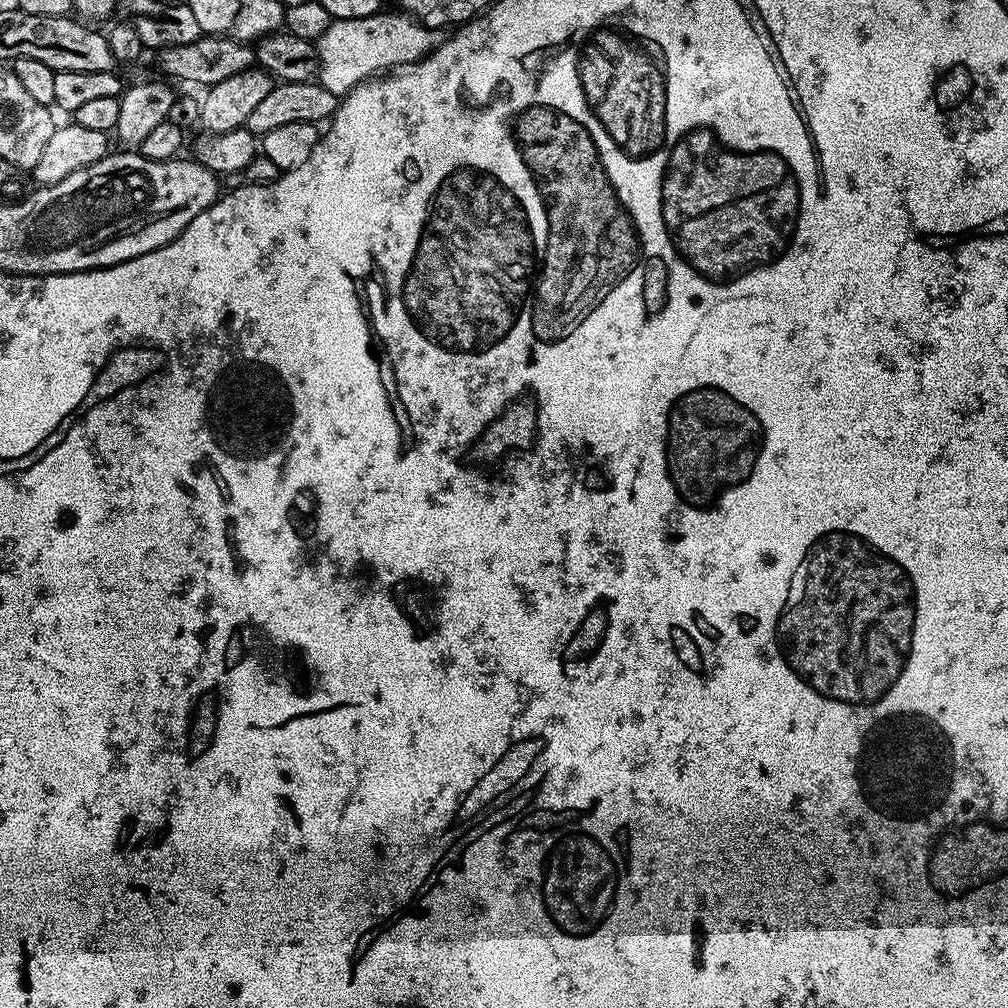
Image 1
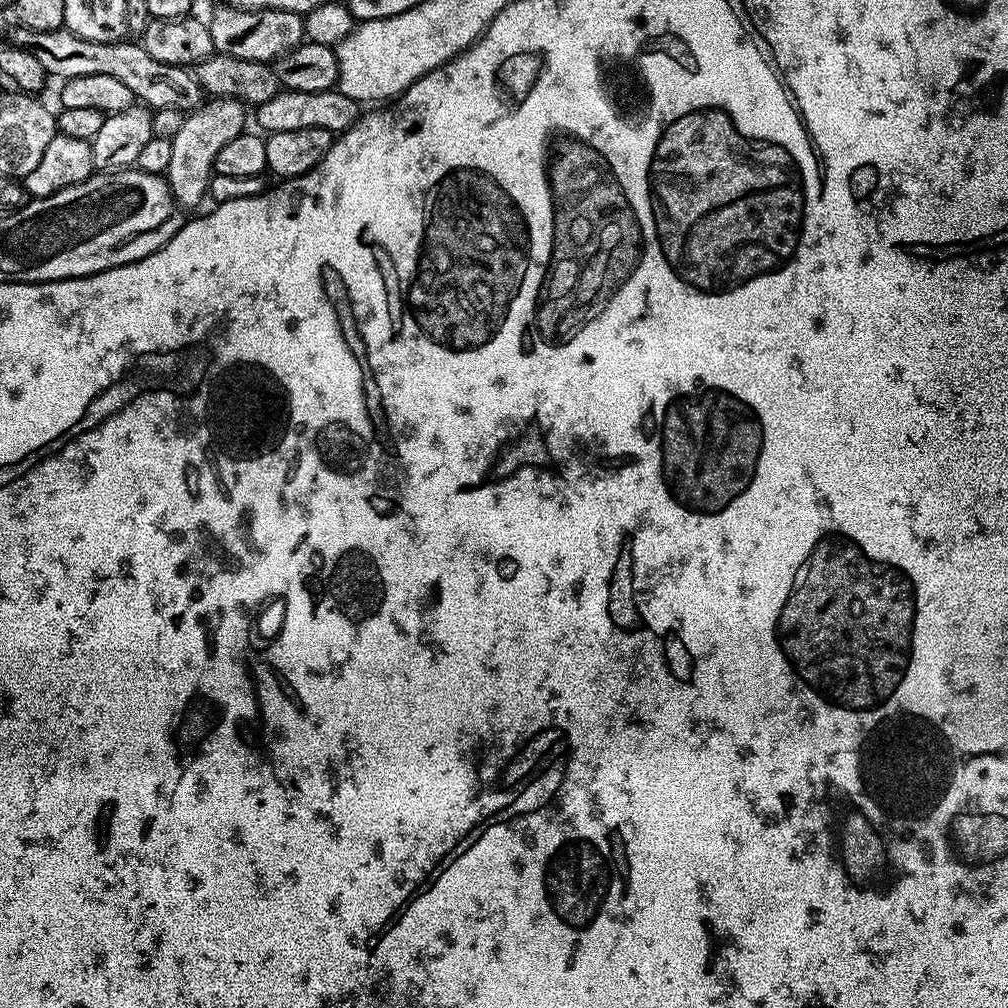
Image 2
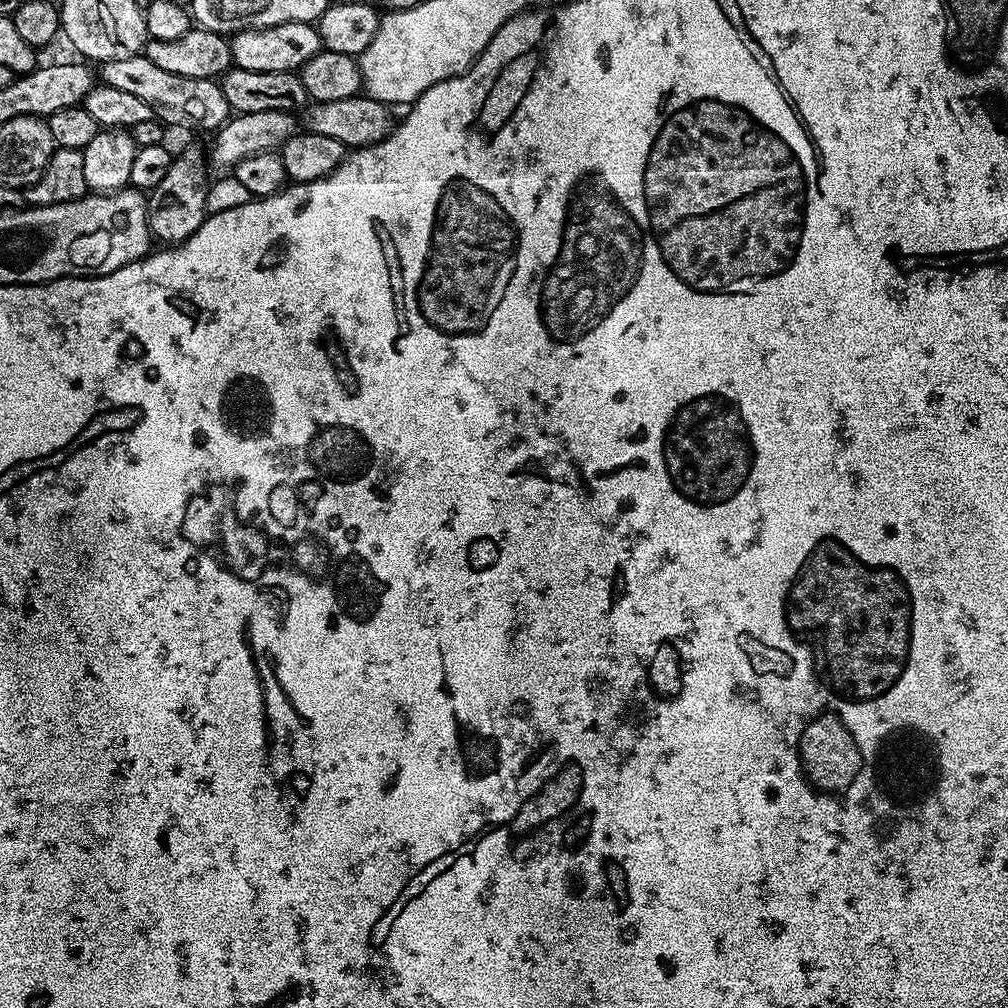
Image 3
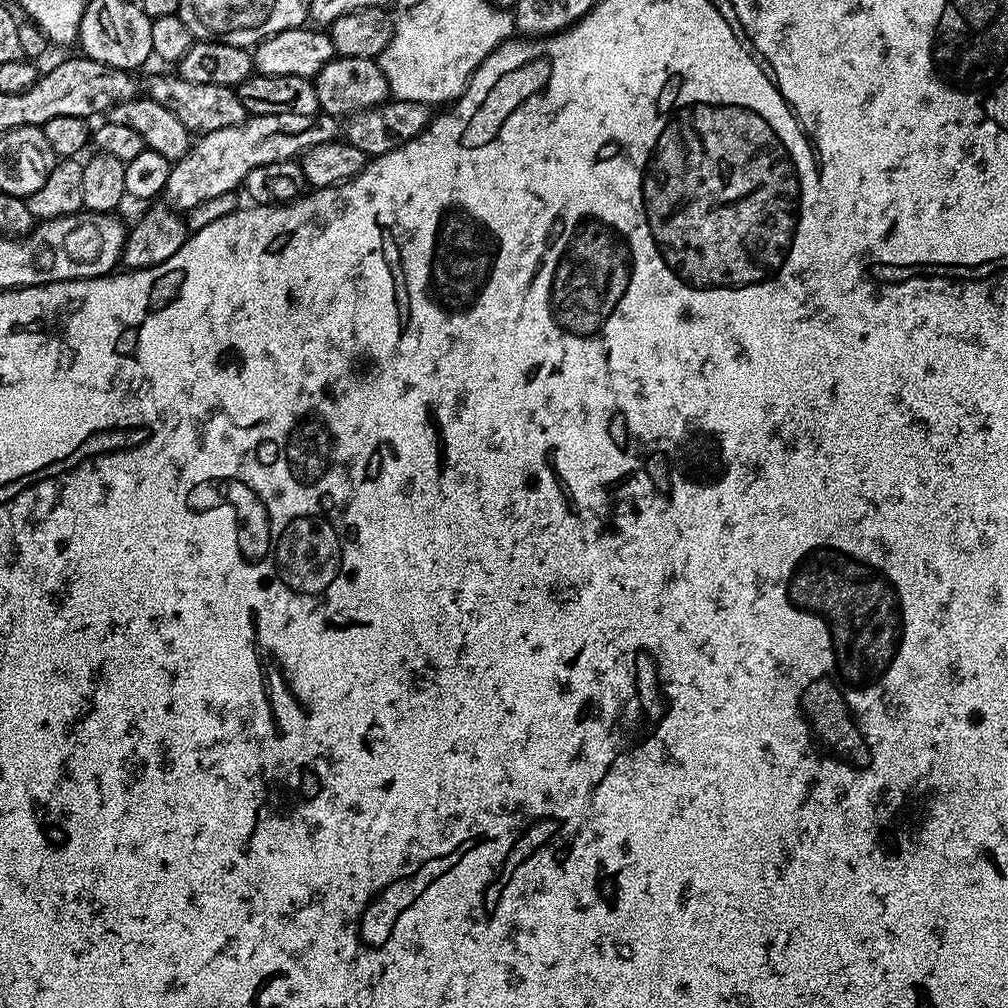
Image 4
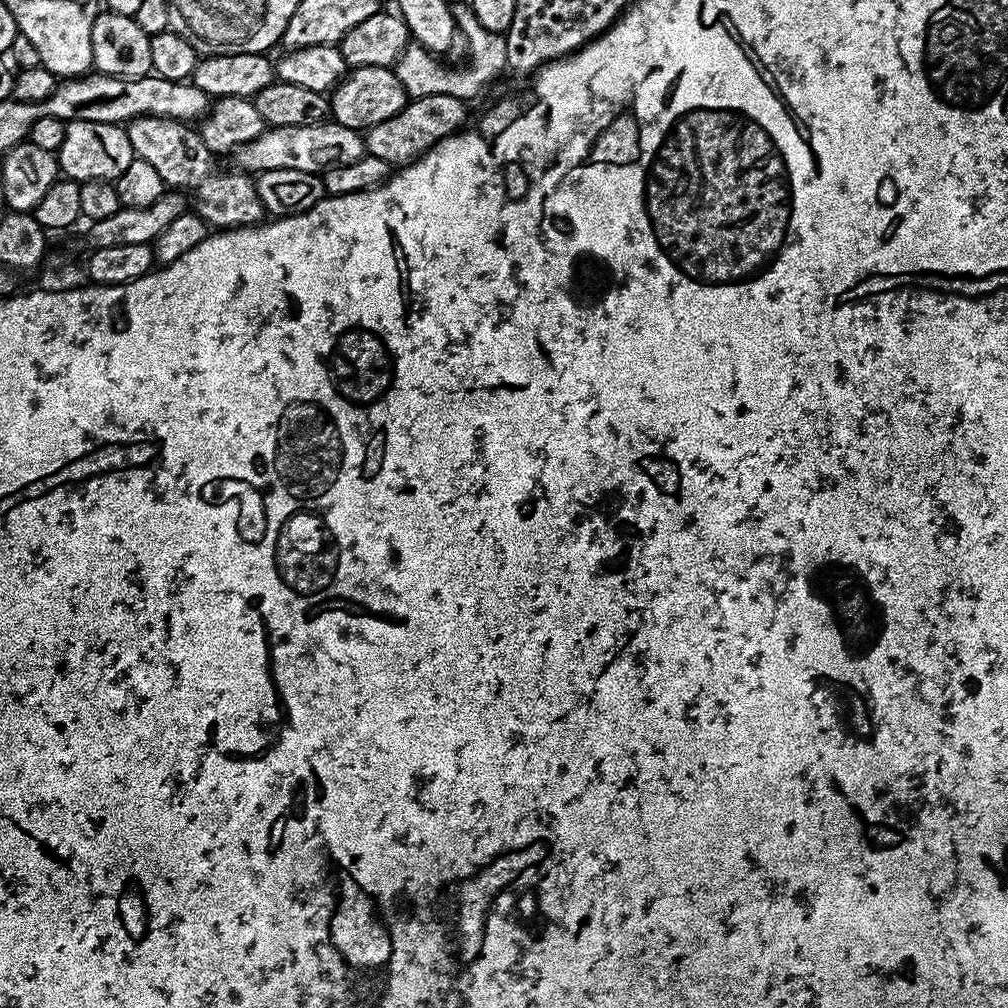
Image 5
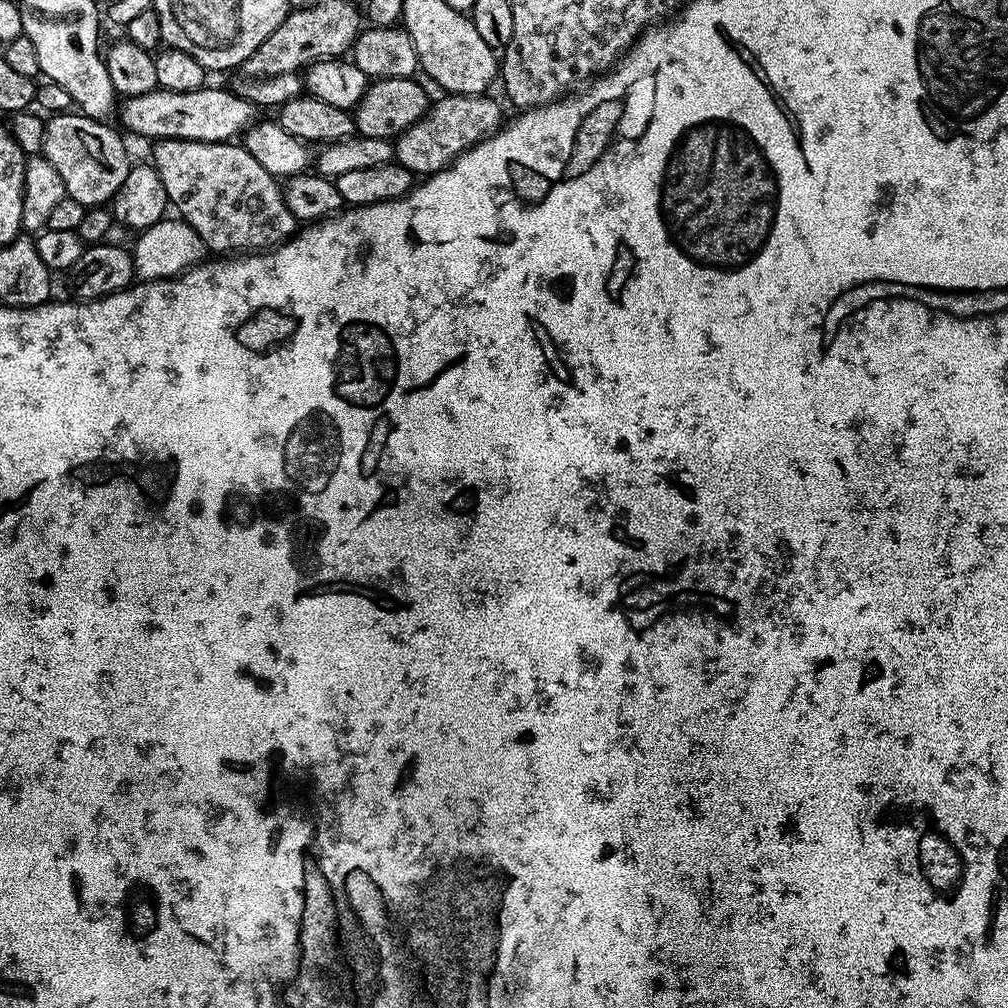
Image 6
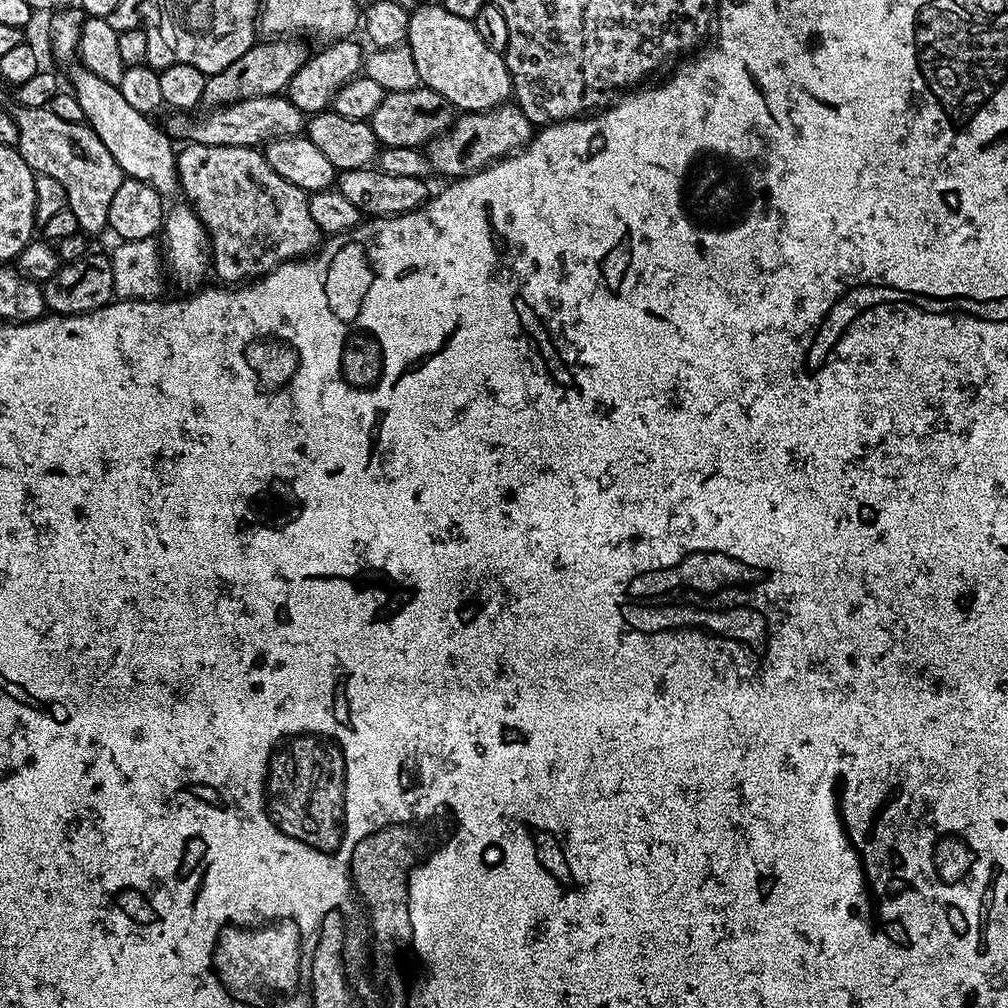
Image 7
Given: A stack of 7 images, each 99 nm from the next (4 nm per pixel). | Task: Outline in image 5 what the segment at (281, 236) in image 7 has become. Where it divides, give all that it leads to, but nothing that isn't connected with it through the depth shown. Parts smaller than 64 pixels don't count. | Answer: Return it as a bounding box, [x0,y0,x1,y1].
[126,116,265,229]

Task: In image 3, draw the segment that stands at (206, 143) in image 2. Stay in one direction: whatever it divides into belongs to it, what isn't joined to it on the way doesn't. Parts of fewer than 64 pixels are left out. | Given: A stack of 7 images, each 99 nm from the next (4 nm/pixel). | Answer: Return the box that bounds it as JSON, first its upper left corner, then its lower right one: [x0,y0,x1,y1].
[148,148,210,246]

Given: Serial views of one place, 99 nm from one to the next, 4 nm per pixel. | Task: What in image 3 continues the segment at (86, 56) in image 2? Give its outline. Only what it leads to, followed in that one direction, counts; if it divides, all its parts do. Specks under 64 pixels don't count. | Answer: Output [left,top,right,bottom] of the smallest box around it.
[98,54,230,134]

